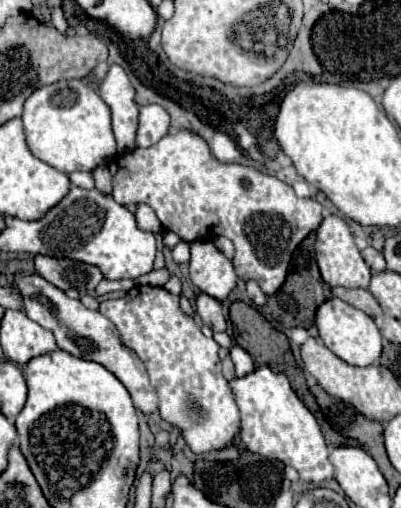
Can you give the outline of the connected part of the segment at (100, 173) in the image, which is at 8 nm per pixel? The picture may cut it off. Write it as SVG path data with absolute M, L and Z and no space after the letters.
M98 166L94 172L94 180L96 180L96 190L102 194L110 194L112 192L112 176L108 172L106 166Z

